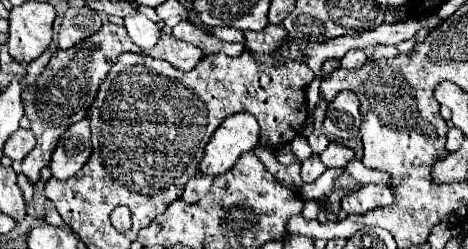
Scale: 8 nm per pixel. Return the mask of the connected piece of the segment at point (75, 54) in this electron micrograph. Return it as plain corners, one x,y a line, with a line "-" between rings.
105,22
93,36
81,40
77,46
69,50
57,50
49,66
37,78
37,82
31,84
25,90
25,94
21,94
25,116
29,118
31,130
37,138
37,146
21,162
21,172
27,176
31,184
39,182
41,168
51,162
51,154
55,152
61,134
71,124
83,120
89,114
89,108
97,96
101,82
105,80
107,72
123,52
143,52
143,50
135,42
131,42
125,26

